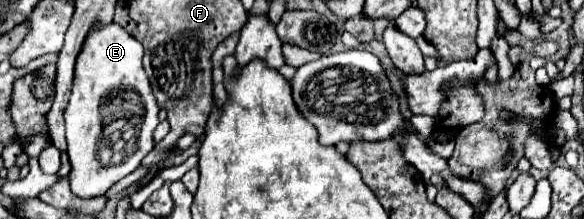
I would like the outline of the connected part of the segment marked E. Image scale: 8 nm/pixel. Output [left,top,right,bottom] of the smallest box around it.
[64,24,160,198]

